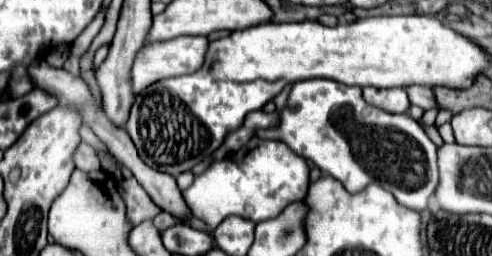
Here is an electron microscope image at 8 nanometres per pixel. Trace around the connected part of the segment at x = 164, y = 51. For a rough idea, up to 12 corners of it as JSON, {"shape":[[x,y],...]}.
{"shape":[[205,36],[145,46],[131,70],[135,94],[159,80],[197,72]]}

